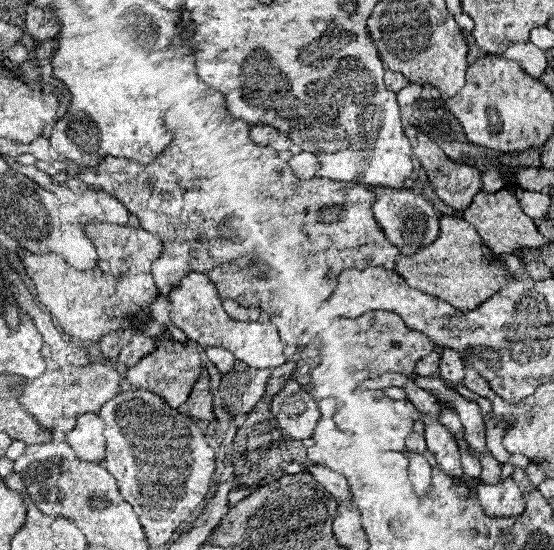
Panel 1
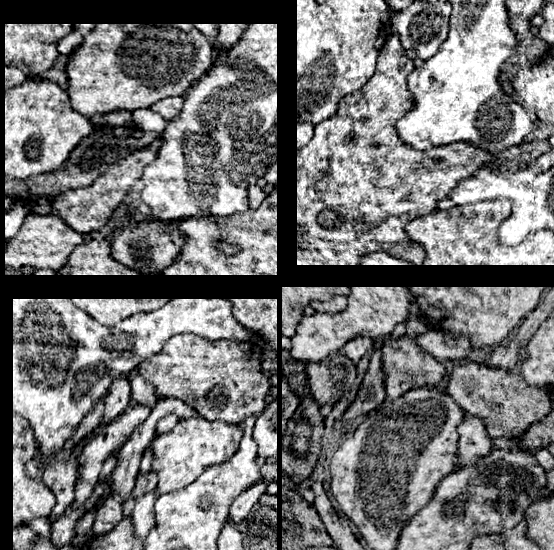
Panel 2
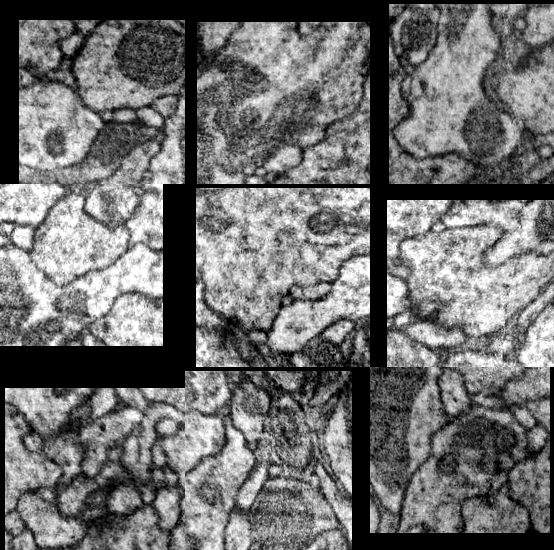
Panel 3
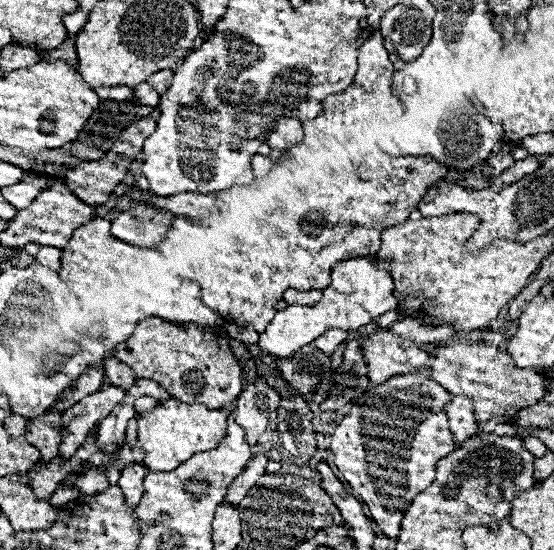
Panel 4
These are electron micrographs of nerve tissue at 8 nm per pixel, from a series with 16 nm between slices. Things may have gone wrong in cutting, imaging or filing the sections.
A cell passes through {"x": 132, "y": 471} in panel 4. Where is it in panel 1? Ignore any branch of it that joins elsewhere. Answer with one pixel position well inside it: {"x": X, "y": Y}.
{"x": 419, "y": 472}

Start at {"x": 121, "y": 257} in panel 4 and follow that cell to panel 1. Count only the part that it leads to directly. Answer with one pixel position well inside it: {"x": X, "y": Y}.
{"x": 461, "y": 271}

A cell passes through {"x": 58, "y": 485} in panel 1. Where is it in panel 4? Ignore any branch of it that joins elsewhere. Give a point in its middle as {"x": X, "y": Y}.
{"x": 473, "y": 486}

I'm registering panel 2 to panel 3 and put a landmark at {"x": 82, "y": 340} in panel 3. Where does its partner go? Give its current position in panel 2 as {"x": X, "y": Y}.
{"x": 130, "y": 381}

